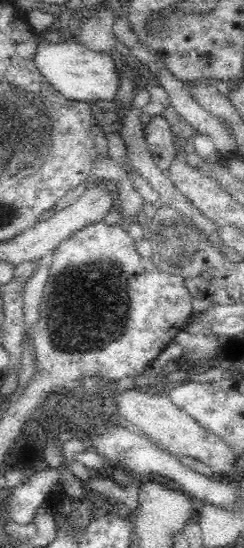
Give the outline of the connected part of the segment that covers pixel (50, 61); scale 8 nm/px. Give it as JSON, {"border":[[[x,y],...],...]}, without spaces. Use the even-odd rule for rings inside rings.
{"border":[[[38,35],[38,43],[34,62],[48,82],[60,94],[68,100],[85,102],[87,104],[111,101],[116,96],[117,86],[119,85],[119,70],[126,73],[126,65],[120,62],[120,68],[115,65],[116,57],[90,50],[77,40],[54,44],[47,42],[45,38]]]}

